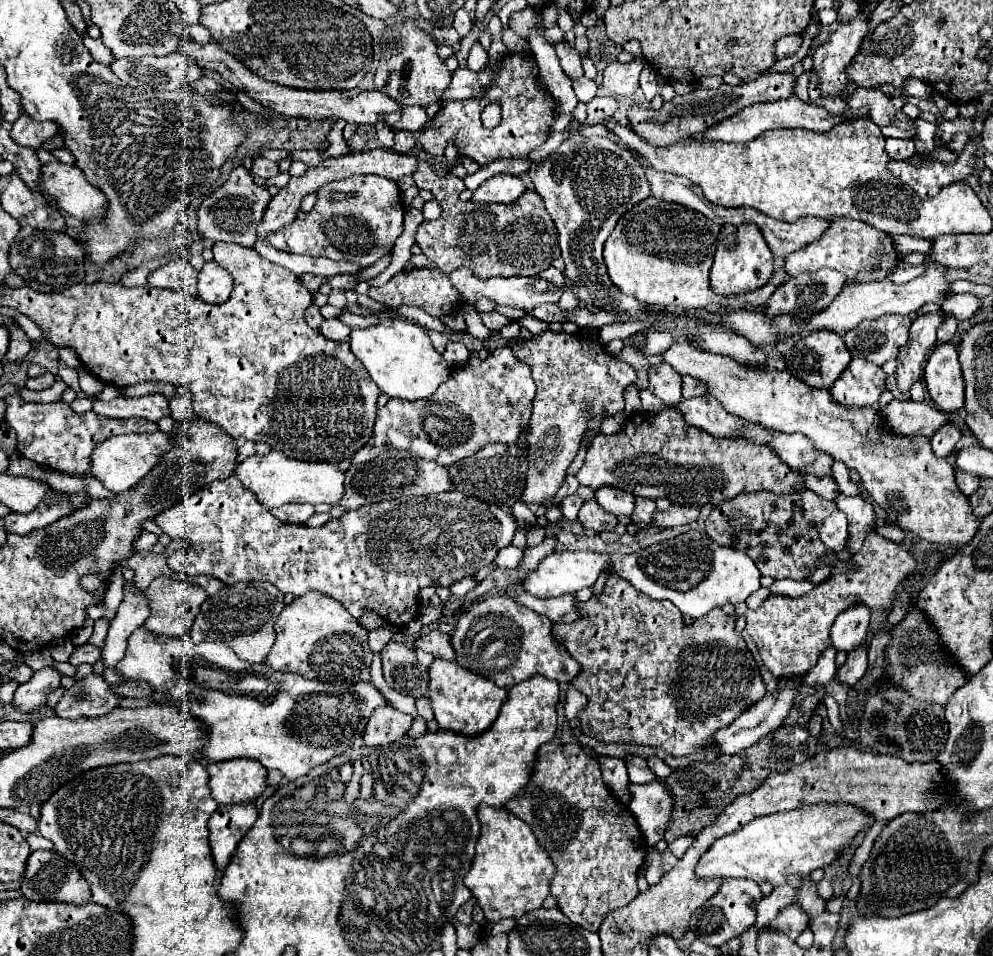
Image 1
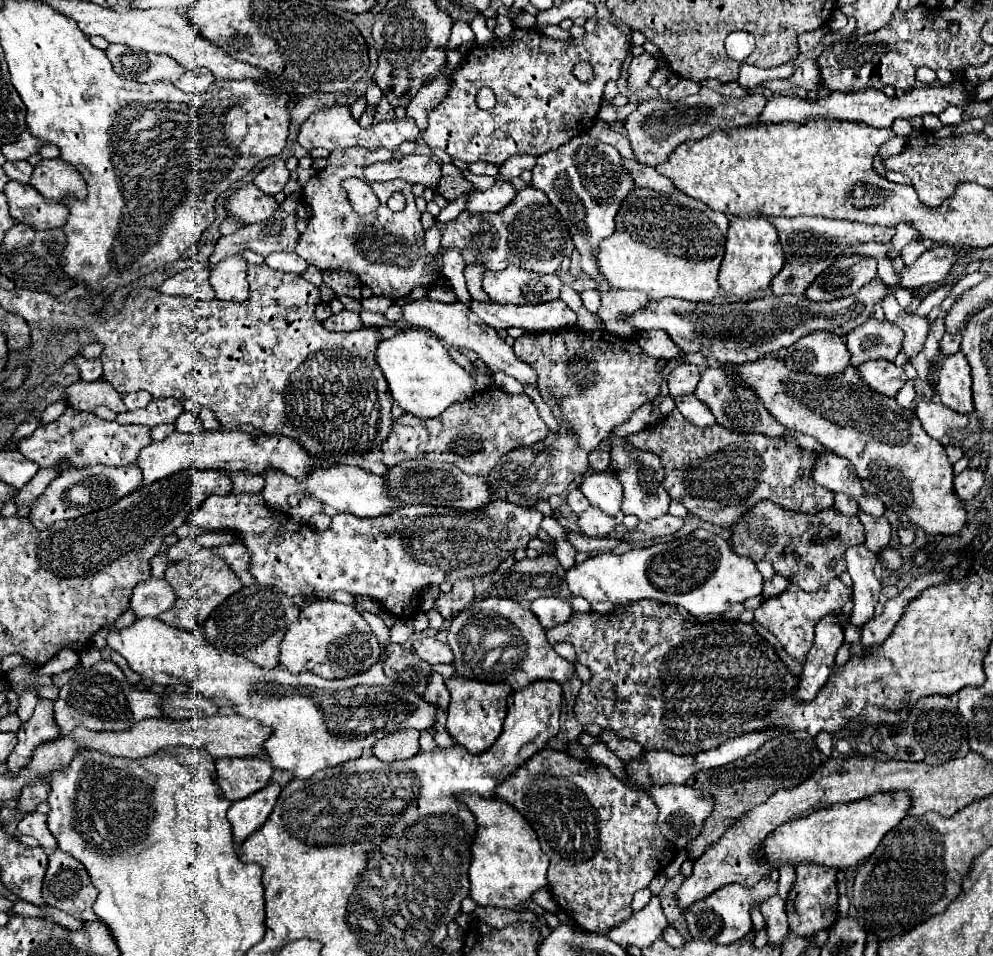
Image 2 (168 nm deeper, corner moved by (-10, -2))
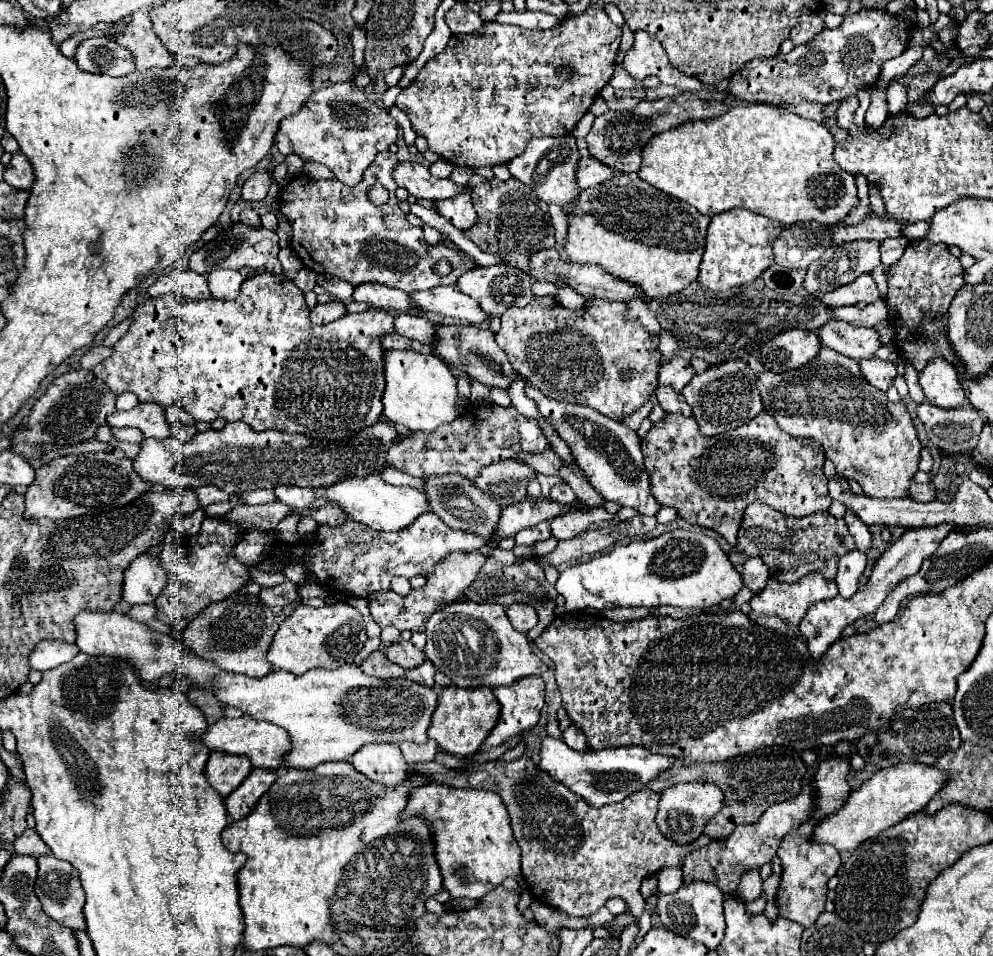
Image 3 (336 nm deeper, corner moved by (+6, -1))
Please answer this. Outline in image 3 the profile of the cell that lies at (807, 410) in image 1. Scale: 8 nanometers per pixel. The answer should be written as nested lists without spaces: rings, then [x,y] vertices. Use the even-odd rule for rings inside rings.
[[[824,346],[812,362],[798,370],[782,374],[764,370],[758,376],[756,386],[760,390],[764,410],[776,418],[778,426],[790,436],[818,440],[826,452],[826,458],[836,466],[836,472],[844,478],[856,480],[866,496],[888,500],[910,496],[908,488],[914,480],[914,474],[918,472],[922,450],[920,440],[916,440],[916,428],[902,402],[890,402],[882,390],[876,390],[862,378],[856,360],[846,358]]]

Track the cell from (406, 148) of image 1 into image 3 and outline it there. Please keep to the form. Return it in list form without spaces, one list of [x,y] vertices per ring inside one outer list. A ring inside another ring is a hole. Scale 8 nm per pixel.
[[[348,80],[316,90],[296,114],[284,118],[276,134],[276,144],[284,156],[298,154],[304,160],[320,162],[328,166],[342,184],[354,186],[362,180],[362,174],[374,156],[396,142],[396,132],[398,122],[388,110],[378,108],[374,100],[352,88],[352,82]]]

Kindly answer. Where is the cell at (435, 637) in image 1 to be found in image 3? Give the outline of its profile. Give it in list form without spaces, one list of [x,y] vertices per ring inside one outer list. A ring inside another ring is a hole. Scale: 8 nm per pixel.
[[[398,640],[398,642],[390,644],[386,648],[386,656],[390,658],[390,662],[402,666],[404,670],[416,668],[426,660],[426,654],[422,650],[418,650],[410,640]]]

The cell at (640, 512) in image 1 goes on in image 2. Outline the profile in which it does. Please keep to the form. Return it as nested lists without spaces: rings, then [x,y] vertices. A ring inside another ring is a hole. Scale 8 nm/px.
[[[612,437],[610,439],[610,469],[624,487],[624,499],[622,499],[624,515],[636,515],[640,521],[650,521],[668,513],[671,498],[662,487],[664,465],[658,455],[644,451],[640,447],[634,447],[626,437]]]

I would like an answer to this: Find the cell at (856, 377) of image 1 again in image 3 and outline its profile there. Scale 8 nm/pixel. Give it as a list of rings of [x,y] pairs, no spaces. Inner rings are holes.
[[[870,358],[870,360],[860,360],[860,370],[866,378],[866,382],[870,382],[872,386],[876,386],[878,390],[888,390],[888,386],[894,382],[896,378],[896,366],[892,362],[880,360],[880,358]]]

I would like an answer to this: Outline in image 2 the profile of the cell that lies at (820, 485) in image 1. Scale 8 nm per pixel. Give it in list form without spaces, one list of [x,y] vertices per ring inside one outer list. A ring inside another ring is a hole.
[[[836,495],[836,505],[834,505],[842,515],[858,515],[860,507],[856,505],[856,499],[848,495]]]

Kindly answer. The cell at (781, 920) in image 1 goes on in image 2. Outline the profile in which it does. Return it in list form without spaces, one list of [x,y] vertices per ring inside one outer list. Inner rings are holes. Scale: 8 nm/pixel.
[[[800,863],[796,867],[796,881],[786,899],[786,913],[790,929],[800,937],[810,937],[818,931],[832,927],[838,917],[838,891],[836,891],[836,873],[834,867],[824,867],[818,863]]]

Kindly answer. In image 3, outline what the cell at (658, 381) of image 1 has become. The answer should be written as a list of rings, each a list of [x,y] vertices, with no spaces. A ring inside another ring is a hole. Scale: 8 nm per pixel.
[[[678,356],[678,358],[672,358],[660,366],[658,384],[660,386],[672,386],[674,390],[680,392],[690,382],[692,376],[694,376],[694,370],[688,364],[688,360]]]

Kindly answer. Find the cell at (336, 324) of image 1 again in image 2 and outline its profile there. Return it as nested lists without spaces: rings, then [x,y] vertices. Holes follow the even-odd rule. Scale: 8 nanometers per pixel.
[[[340,311],[336,315],[332,315],[330,319],[324,321],[324,327],[328,331],[356,331],[362,325],[362,319],[360,319],[360,313],[358,311]]]

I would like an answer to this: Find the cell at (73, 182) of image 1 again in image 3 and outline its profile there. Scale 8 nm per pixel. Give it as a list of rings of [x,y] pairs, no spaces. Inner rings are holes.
[[[14,154],[12,162],[8,164],[6,172],[4,172],[4,180],[18,188],[18,190],[30,190],[32,182],[34,182],[34,170],[32,164],[28,162],[28,158],[24,158],[24,154]]]

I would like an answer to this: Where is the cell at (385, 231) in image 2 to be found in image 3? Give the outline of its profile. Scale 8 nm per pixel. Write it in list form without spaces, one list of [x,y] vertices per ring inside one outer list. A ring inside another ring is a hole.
[[[394,152],[376,154],[372,166],[364,172],[364,178],[356,186],[344,186],[336,178],[332,180],[312,180],[310,176],[296,176],[280,190],[282,214],[292,226],[292,250],[300,256],[304,266],[316,274],[336,276],[360,286],[366,282],[378,282],[404,292],[430,290],[444,284],[456,284],[456,280],[476,266],[470,256],[462,256],[442,242],[430,248],[424,242],[422,228],[414,228],[404,212],[400,210],[400,200],[396,198],[396,182],[392,170],[398,158]],[[372,184],[382,184],[390,192],[390,202],[384,206],[370,204],[366,190]],[[446,258],[452,266],[448,276],[434,272],[434,266]]]

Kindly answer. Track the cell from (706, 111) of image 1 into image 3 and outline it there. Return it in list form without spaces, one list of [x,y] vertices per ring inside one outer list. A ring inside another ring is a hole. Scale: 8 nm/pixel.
[[[684,92],[678,94],[674,98],[662,98],[662,100],[654,100],[654,102],[640,102],[636,108],[626,110],[626,112],[616,112],[616,110],[608,110],[606,114],[598,116],[594,120],[594,126],[590,130],[590,134],[586,136],[588,146],[590,146],[590,154],[594,158],[598,158],[600,162],[622,170],[624,174],[632,174],[640,170],[640,162],[642,162],[642,148],[648,144],[648,140],[652,140],[656,134],[676,128],[688,120],[710,120],[714,116],[722,116],[728,112],[728,104],[726,102],[712,102],[712,100],[704,100],[698,98],[692,92]]]

